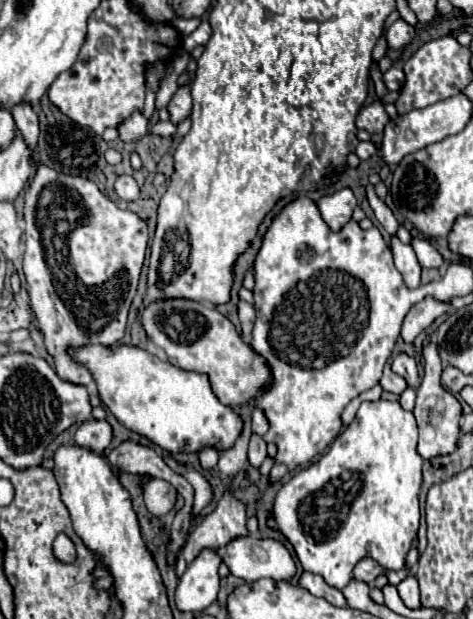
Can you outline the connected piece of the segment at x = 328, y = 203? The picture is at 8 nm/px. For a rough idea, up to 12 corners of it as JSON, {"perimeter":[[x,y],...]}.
{"perimeter":[[351,189],[321,197],[317,207],[331,231],[351,221],[357,201]]}

